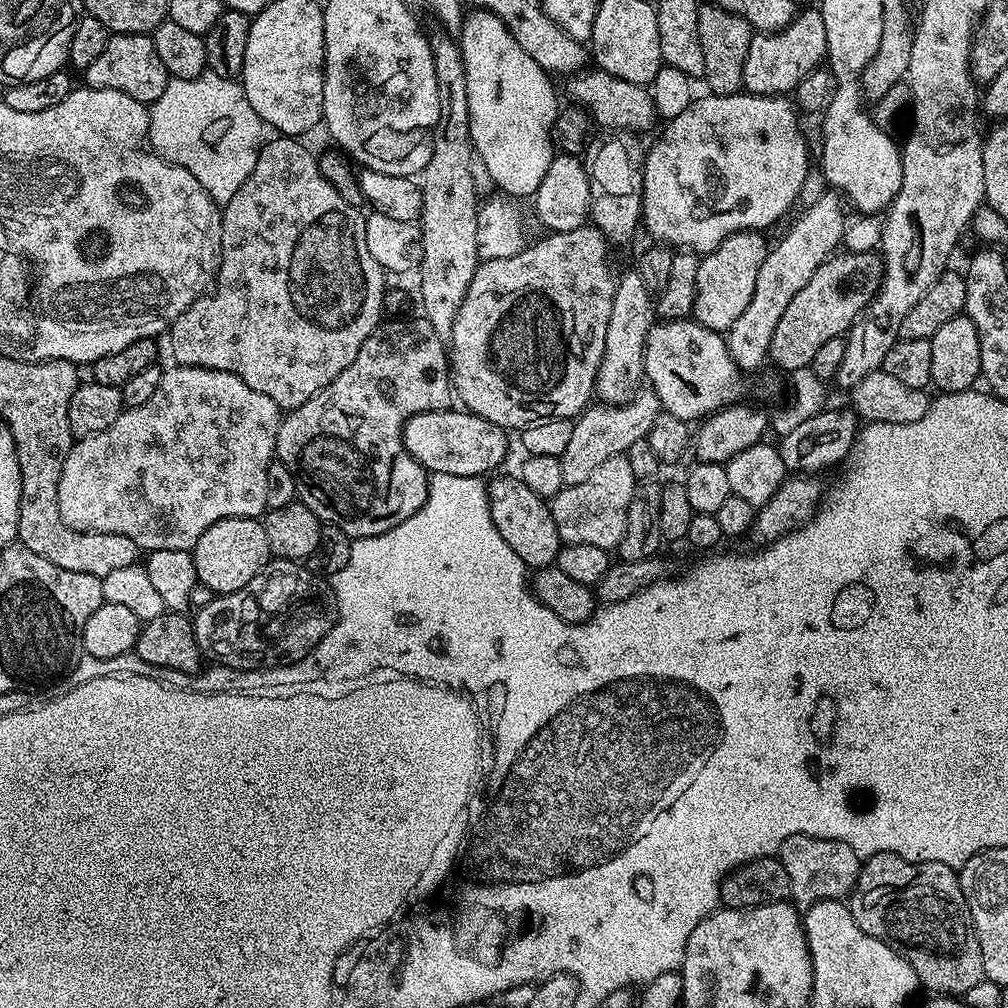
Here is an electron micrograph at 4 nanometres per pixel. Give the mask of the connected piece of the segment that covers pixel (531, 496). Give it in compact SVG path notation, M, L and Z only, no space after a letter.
M515 475L499 476L495 477L497 480L493 484L487 485L490 518L494 526L498 526L498 534L506 538L510 550L514 550L514 554L518 554L518 558L522 558L522 562L529 569L555 565L562 541L558 534L558 526L554 526L549 501L534 494L534 490L530 490L530 486L523 484Z

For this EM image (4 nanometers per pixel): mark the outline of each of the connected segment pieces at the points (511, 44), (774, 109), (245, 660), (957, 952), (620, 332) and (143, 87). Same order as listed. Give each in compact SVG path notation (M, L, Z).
M472 10L464 17L464 27L458 33L458 45L466 70L467 106L470 108L470 132L473 151L480 154L495 187L512 198L533 197L549 170L554 155L551 130L556 135L557 149L580 150L590 139L590 117L583 108L571 106L558 113L558 98L550 84L549 73L538 66L534 58L518 45L514 36L492 12Z
M743 90L732 96L708 96L697 95L674 119L667 121L663 126L664 133L657 138L644 153L642 171L644 173L644 191L642 193L642 228L649 232L653 241L665 246L671 246L676 250L687 250L697 254L713 252L727 236L733 236L735 232L749 230L765 230L775 220L780 219L792 206L796 198L800 198L804 191L804 181L810 175L808 169L808 140L800 129L801 113L794 107L793 101L787 95L783 96L754 96Z
M272 558L254 578L250 578L250 582L246 582L246 586L242 586L242 590L217 595L195 615L191 621L193 634L201 653L209 661L246 671L282 668L310 654L315 644L336 624L336 595L325 577L311 572L303 563Z
M879 852L873 856L867 857L860 865L860 873L856 879L856 885L853 886L850 893L850 911L857 928L866 930L866 934L870 934L874 938L878 938L881 944L890 946L897 952L899 956L906 962L910 962L912 967L912 975L917 981L920 980L926 987L932 991L932 994L942 996L963 997L965 992L978 986L978 982L984 980L984 967L982 966L982 946L978 942L978 934L976 927L972 925L972 915L970 914L970 906L966 902L966 898L962 894L962 886L960 885L960 877L957 869L946 866L942 862L935 860L934 862L910 862L906 858L902 858L898 854L890 854L889 852Z
M634 270L617 279L610 326L606 326L606 350L596 375L595 395L605 404L628 404L645 383L644 343L654 323L654 296L646 290L642 274Z
M112 34L109 35L106 47L102 49L102 54L90 62L90 66L83 69L83 83L90 88L109 88L110 90L122 90L122 94L130 94L138 102L145 106L150 106L158 98L162 98L162 90L166 90L169 82L166 66L162 66L162 58L158 58L158 50L154 50L154 42L151 35L142 34Z

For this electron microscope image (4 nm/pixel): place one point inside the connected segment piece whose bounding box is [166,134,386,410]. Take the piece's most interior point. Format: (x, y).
(297, 292)

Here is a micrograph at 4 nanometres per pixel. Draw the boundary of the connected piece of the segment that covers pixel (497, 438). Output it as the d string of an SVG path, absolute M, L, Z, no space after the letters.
M445 410L443 412L423 412L414 414L404 423L404 445L406 450L429 473L458 474L459 476L487 477L487 472L495 473L500 463L508 456L509 433L481 416L467 410Z

